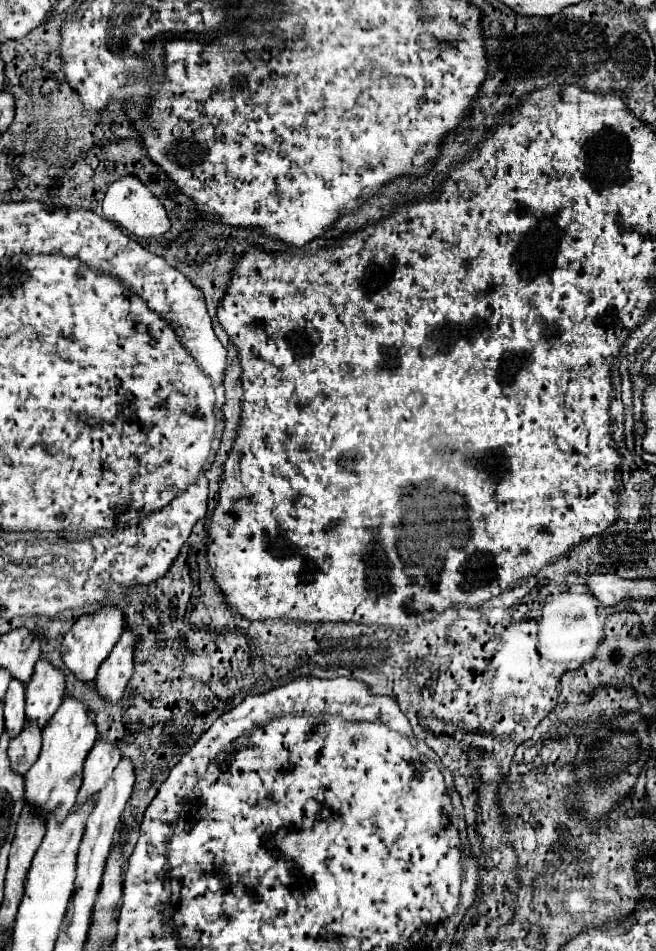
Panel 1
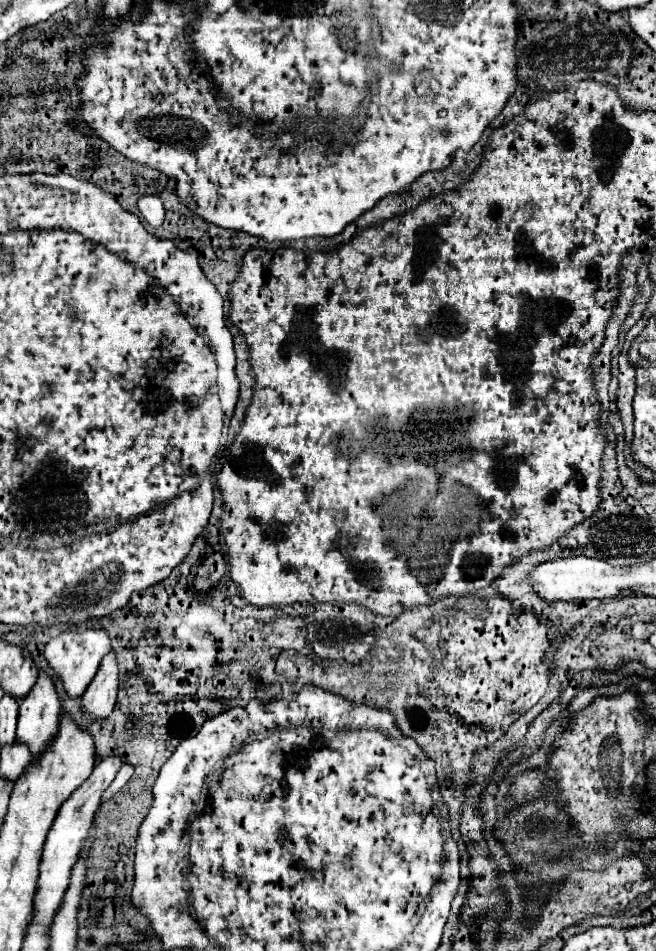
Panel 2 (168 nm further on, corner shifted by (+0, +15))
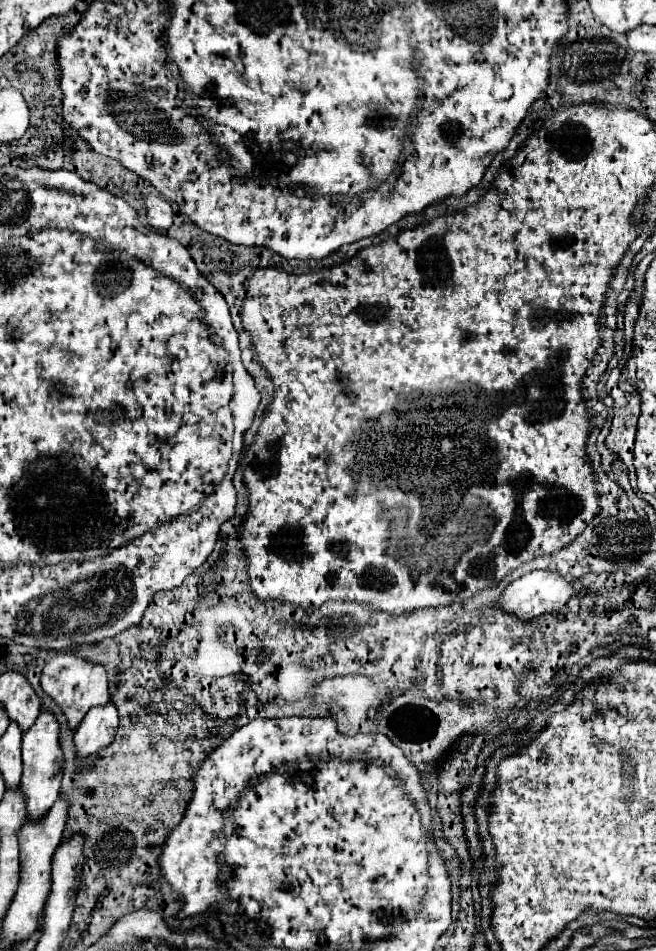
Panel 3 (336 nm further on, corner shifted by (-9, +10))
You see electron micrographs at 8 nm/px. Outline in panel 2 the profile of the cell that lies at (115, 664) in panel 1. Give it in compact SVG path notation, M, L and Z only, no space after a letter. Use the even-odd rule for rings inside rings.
M110 652L102 660L102 666L92 684L88 686L88 692L84 692L80 700L80 710L96 720L108 718L114 710L116 694L118 694L118 668L116 668L116 654Z

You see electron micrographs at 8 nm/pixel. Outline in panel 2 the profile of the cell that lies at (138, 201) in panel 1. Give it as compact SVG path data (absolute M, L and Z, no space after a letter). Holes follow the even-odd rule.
M144 196L138 202L138 208L150 226L160 226L164 222L164 206L158 196Z

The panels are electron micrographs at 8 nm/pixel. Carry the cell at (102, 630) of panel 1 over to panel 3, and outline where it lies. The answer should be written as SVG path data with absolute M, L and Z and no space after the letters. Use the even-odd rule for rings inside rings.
M57 653L45 667L41 677L41 687L47 695L51 695L63 709L69 727L77 729L81 719L91 707L103 705L109 701L109 679L107 669L101 663L93 663L77 657L75 653Z

